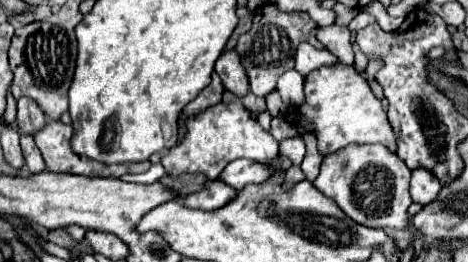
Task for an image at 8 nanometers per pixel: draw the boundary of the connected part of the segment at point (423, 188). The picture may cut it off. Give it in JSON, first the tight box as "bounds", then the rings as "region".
{"bounds":[410,169,440,205],"region":[[[416,169],[412,171],[412,181],[410,181],[410,197],[414,203],[428,205],[432,203],[440,193],[438,179],[432,173],[426,173],[426,169]]]}

